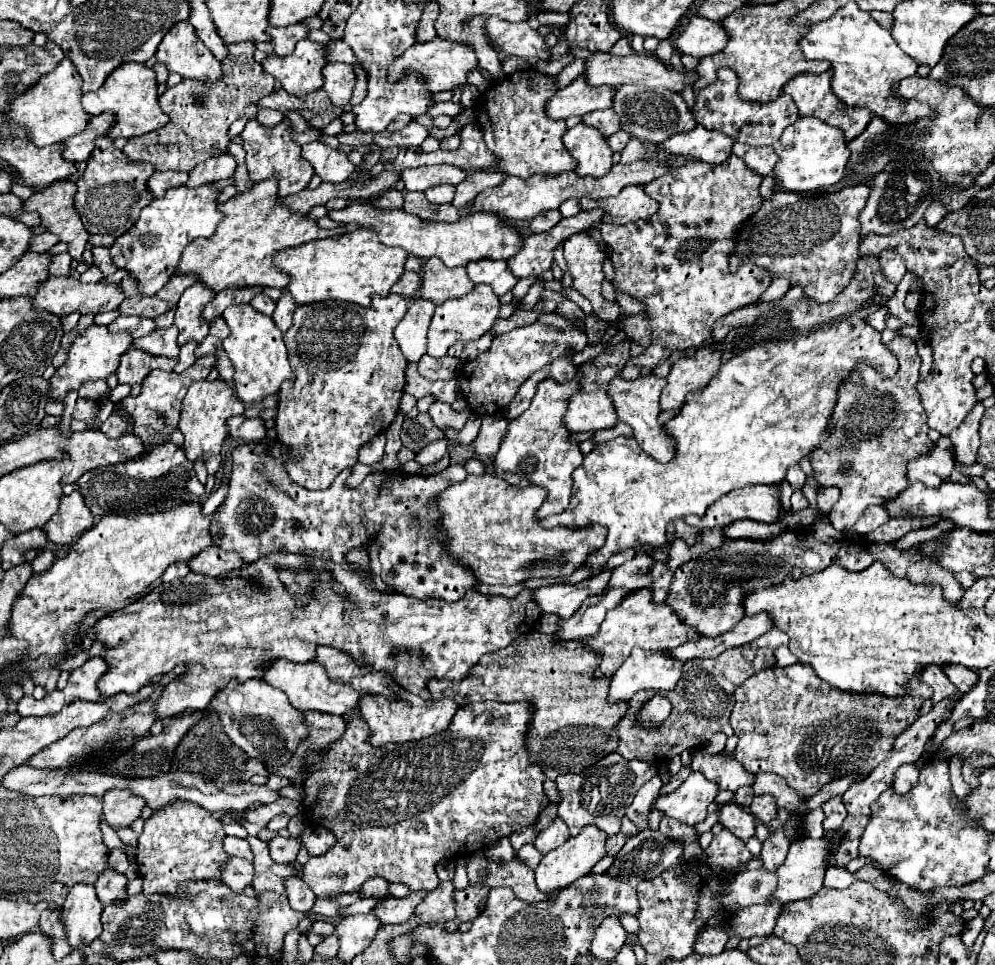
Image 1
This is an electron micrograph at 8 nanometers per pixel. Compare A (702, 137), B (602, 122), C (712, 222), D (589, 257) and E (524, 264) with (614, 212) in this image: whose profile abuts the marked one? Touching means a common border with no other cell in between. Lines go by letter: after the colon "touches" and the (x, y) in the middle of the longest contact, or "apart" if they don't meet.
A: apart
B: apart
C: touches (640, 218)
D: apart
E: touches (598, 209)

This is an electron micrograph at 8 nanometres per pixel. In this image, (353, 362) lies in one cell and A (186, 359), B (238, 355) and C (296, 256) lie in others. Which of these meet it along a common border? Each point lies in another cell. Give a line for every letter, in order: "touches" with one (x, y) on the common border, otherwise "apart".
A: apart
B: touches (288, 360)
C: touches (346, 301)

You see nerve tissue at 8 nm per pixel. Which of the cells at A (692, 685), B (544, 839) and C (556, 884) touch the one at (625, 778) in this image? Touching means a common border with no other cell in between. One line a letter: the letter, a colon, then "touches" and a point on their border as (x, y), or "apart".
A: touches (636, 758)
B: touches (565, 825)
C: touches (595, 826)

